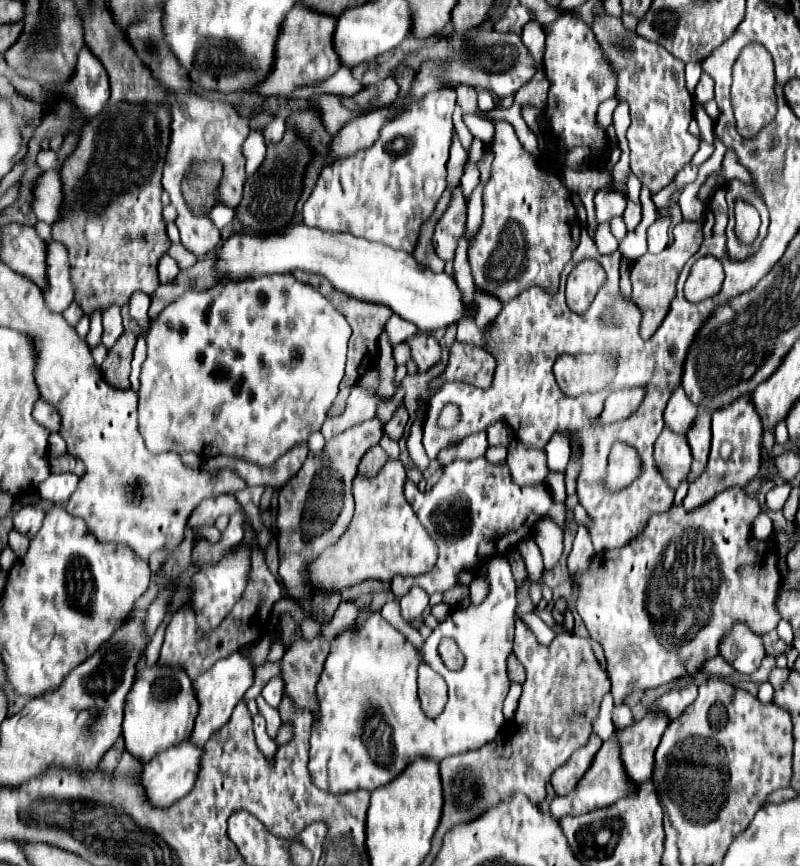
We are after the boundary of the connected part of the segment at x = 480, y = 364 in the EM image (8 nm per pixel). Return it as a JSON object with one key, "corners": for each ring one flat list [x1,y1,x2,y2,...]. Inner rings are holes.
{"corners":[[456,340,450,348,450,358,444,372,434,380,430,380,428,384,430,394,436,394,440,386,448,380,458,380,478,388,488,388,492,384,494,368,496,362,484,348]]}

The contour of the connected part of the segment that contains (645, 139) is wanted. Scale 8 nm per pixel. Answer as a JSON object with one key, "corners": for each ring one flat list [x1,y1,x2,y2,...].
{"corners":[[606,12,598,14,592,32,610,62,618,68,616,96,630,104,632,124,626,132,630,144,630,168,632,160,660,160,660,182,664,186,666,178,674,178,674,174,692,160,700,144,700,140,688,132,692,98,684,84,684,62,672,56,664,46,626,32,622,20]]}

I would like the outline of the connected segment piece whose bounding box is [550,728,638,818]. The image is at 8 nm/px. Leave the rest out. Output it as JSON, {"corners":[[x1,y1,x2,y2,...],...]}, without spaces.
{"corners":[[614,728,614,734,602,744,602,748,598,750,598,754,594,756,592,766,588,768,588,772,584,774,584,778,578,782,578,786,574,788,574,792,570,792,566,796,556,796,552,800,550,810,552,810,554,818,562,818,566,814,580,816,580,814,592,812,596,808,604,808,608,804,614,804,622,796,630,796,632,792,636,792,638,784,632,784,632,780,628,780,628,776,624,776,624,764,620,764,618,732,620,732,620,728]]}

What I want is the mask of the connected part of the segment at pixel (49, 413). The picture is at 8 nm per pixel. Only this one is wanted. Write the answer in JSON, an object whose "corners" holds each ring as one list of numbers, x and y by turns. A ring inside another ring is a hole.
{"corners":[[42,398,34,406,34,420,38,424,42,424,44,428,48,428,50,432,58,432,60,430,60,416,58,416,56,408,46,404]]}

